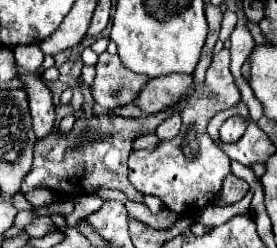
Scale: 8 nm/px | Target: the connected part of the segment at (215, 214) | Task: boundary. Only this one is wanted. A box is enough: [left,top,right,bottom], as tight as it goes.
[199,189,253,227]

